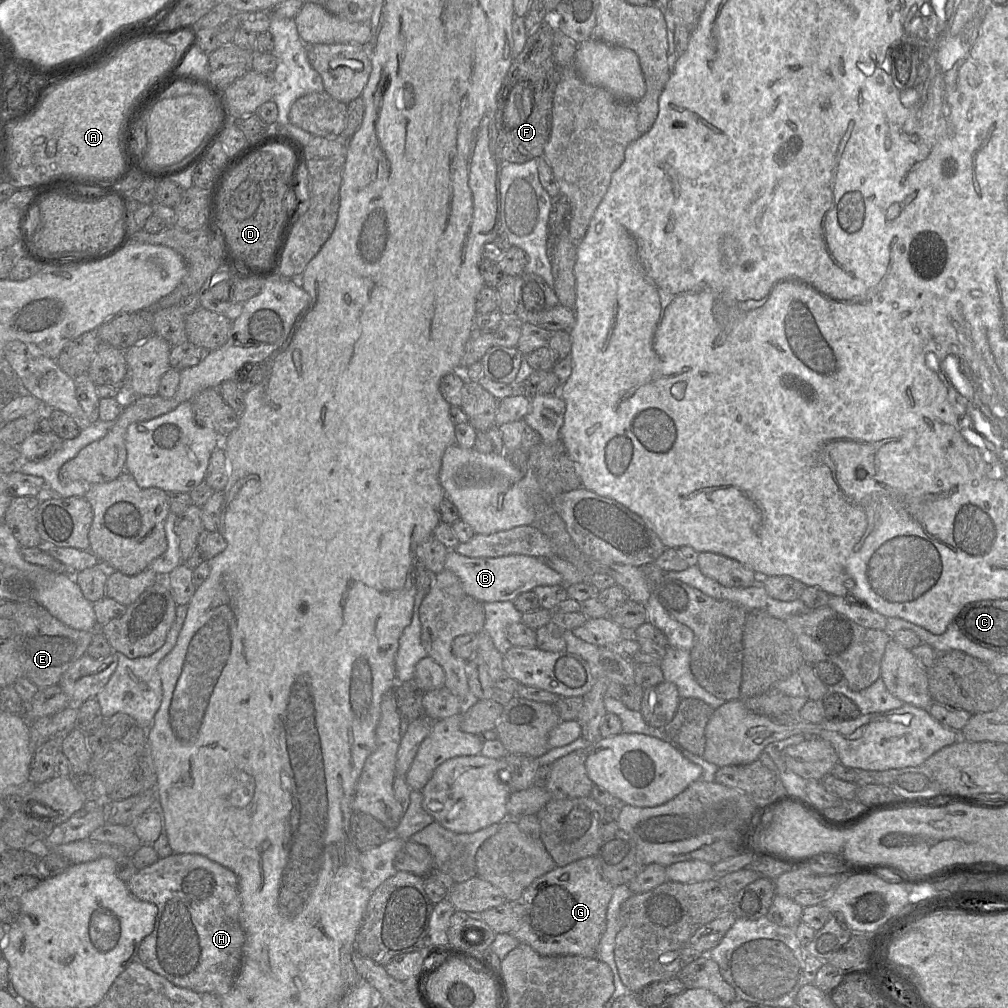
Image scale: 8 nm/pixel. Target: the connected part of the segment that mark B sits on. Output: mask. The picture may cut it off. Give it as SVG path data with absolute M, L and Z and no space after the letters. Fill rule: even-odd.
M448 550L445 569L453 572L461 581L466 593L481 602L512 601L521 593L533 591L537 586L564 585L562 576L546 565L541 558L528 555L508 555L501 557L468 557Z

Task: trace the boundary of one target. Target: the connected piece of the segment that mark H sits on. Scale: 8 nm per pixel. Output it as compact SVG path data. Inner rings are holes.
M172 853L138 870L126 886L135 899L157 907L153 931L141 941L137 960L175 986L218 997L228 993L239 973L245 943L240 922L241 898L237 876L203 855Z

